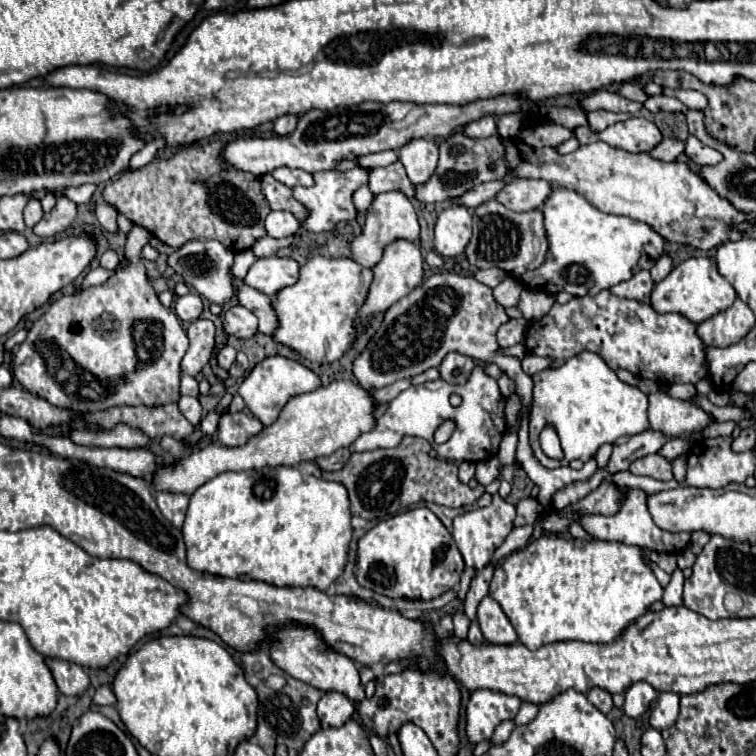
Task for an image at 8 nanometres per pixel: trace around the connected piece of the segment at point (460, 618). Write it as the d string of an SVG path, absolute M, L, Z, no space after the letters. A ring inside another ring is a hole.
M457 612L453 617L453 633L460 639L465 639L468 634L470 621L464 612Z

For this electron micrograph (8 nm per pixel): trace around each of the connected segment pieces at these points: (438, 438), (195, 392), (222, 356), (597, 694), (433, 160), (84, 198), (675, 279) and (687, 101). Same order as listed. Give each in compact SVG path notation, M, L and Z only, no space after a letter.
M445 420L445 422L437 428L437 432L435 432L435 442L437 442L437 444L447 442L447 440L451 438L453 430L455 430L455 422L453 422L453 420Z
M183 376L181 378L181 394L189 394L189 396L199 396L199 386L197 380L191 376Z
M225 346L223 350L219 350L219 354L217 354L217 362L219 362L219 368L225 368L225 370L229 370L231 368L231 364L235 362L235 354L237 354L237 350L233 348L233 346Z
M591 688L591 690L587 692L587 698L589 698L589 702L591 702L595 708L599 708L603 714L607 714L607 712L613 708L611 694L609 694L607 690L603 690L603 688Z
M409 140L399 148L399 160L413 184L423 184L437 168L437 144L433 140Z
M83 184L79 188L67 188L65 190L65 196L69 200L73 200L75 204L87 204L87 202L91 202L93 192L95 192L95 186L93 184Z
M689 258L675 266L667 278L663 278L659 284L655 284L651 292L651 306L655 312L677 312L691 320L693 324L701 324L703 320L723 312L733 304L737 298L737 292L733 286L717 272L717 264L709 258Z
M663 88L663 94L681 100L689 110L703 110L707 106L707 98L701 92L695 92L695 90L683 90L683 88L671 90L671 88Z

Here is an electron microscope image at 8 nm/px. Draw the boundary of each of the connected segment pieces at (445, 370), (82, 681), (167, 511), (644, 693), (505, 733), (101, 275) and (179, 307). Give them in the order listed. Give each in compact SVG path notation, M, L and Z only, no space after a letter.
M449 352L439 366L439 374L441 374L441 380L445 380L447 384L465 384L473 366L475 364L469 356L459 352Z
M47 658L47 666L53 672L53 678L55 678L59 690L65 696L81 696L87 690L89 676L79 664Z
M157 492L155 498L157 498L157 506L159 506L161 514L175 528L181 528L183 526L183 520L185 520L189 496L185 496L185 494L171 494L171 492Z
M635 682L625 690L625 704L623 710L627 716L637 718L643 712L649 710L651 702L657 698L657 692L653 686L649 686L647 682Z
M513 720L501 722L501 724L495 728L493 736L491 736L491 744L501 744L501 742L505 742L505 740L509 738L509 734L511 734L513 728L515 728L515 722L513 722Z
M97 266L97 268L91 268L89 272L87 272L87 276L83 278L83 288L89 288L89 286L97 286L97 284L103 284L109 276L111 276L113 272L109 272L109 270L105 270L105 268L101 268L101 266Z
M187 294L187 296L179 296L175 300L175 314L183 320L183 322L193 322L201 316L203 310L203 302L199 296L195 294Z

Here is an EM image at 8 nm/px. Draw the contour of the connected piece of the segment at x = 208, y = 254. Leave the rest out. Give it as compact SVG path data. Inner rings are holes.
M189 240L189 244L183 244L179 250L167 256L167 266L173 268L175 274L181 274L187 286L193 286L201 296L205 296L209 302L223 304L225 300L235 296L233 278L231 278L231 264L233 264L233 252L227 250L217 240Z

